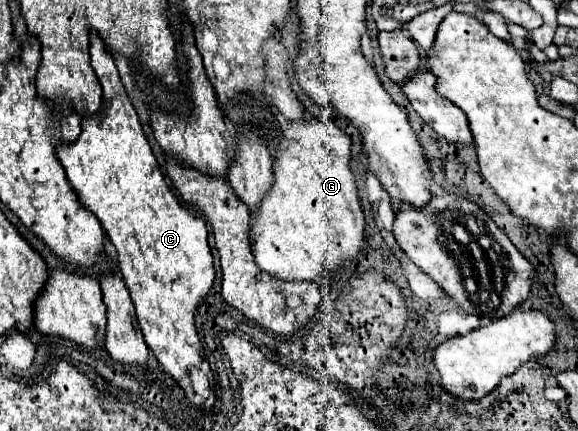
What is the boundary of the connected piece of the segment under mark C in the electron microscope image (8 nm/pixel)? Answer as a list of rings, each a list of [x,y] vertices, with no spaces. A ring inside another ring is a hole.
[[[90,30],[90,56],[104,92],[102,108],[82,120],[82,134],[76,142],[62,142],[62,146],[58,146],[58,160],[80,196],[80,202],[94,212],[118,252],[118,266],[134,302],[138,326],[146,344],[162,368],[182,386],[188,400],[210,410],[214,406],[214,392],[210,398],[198,400],[192,392],[188,370],[188,366],[198,366],[212,378],[194,324],[196,308],[214,284],[206,224],[202,216],[186,208],[168,188],[142,132],[136,110],[128,100],[114,58],[96,30]]]

